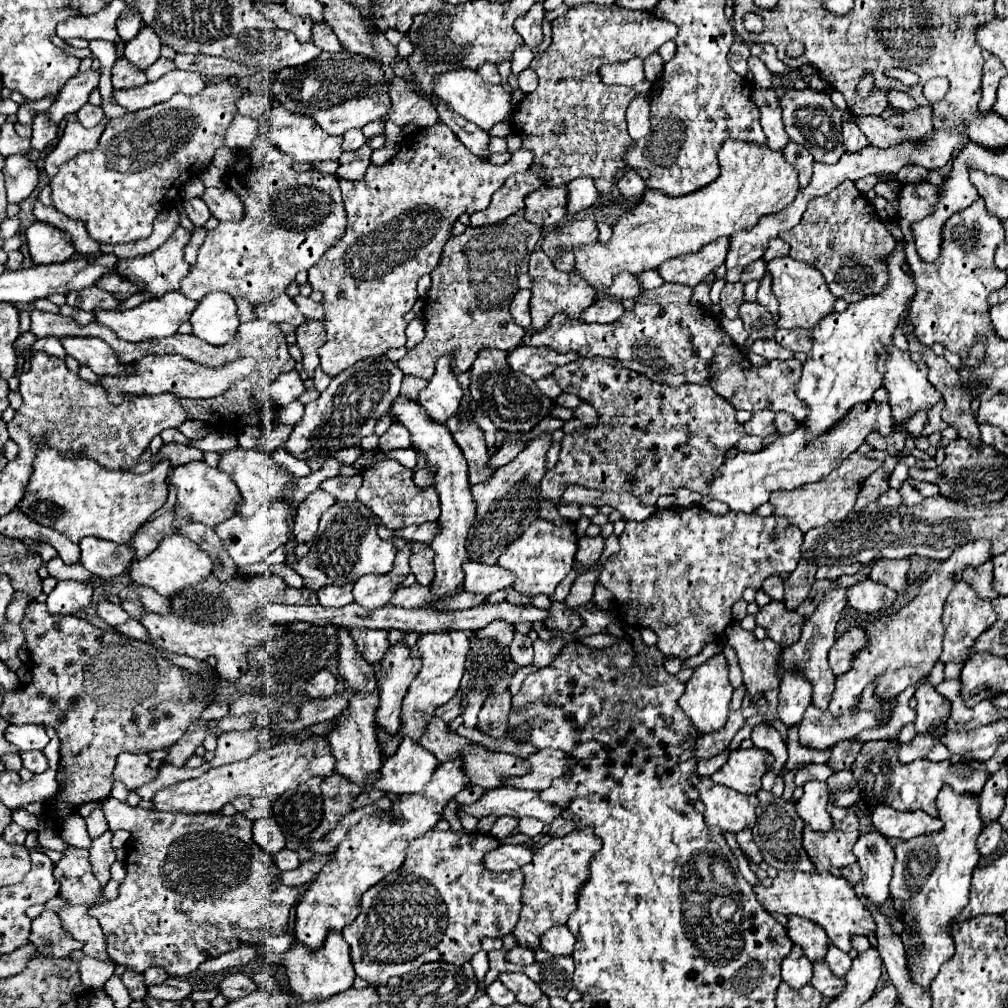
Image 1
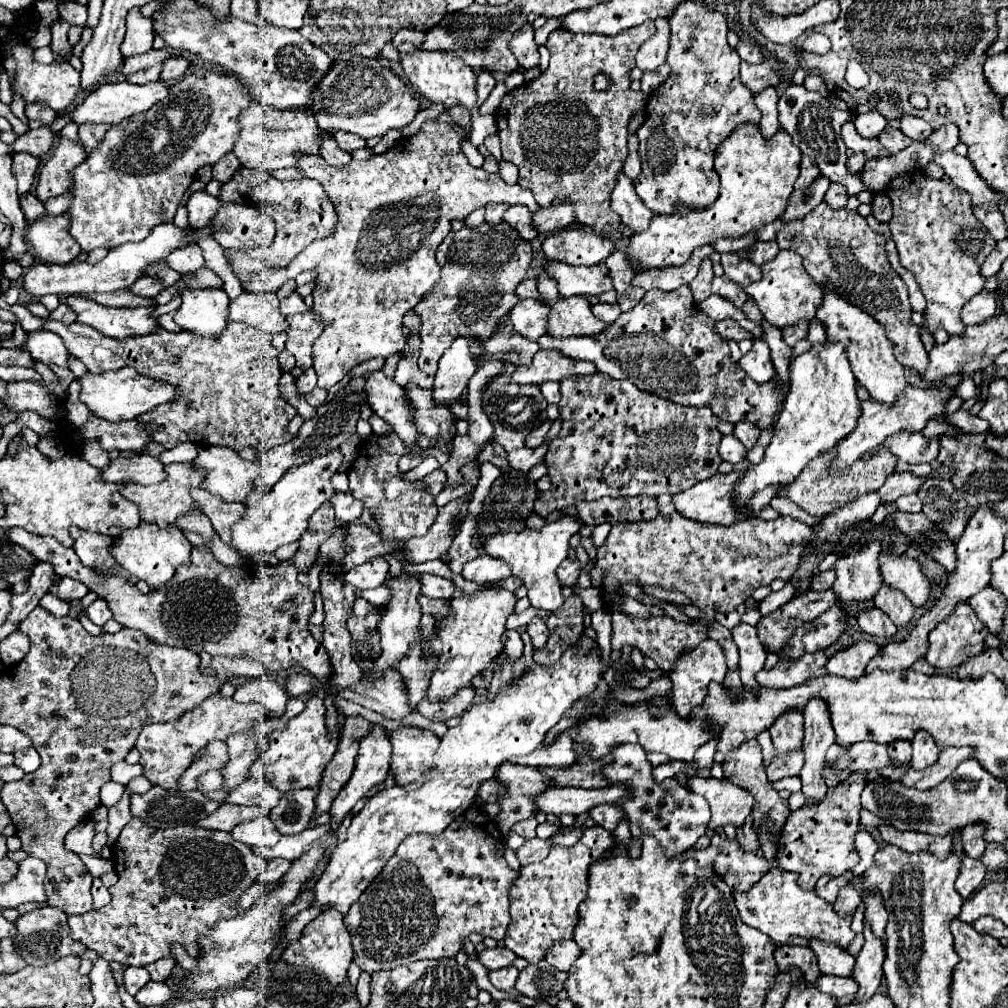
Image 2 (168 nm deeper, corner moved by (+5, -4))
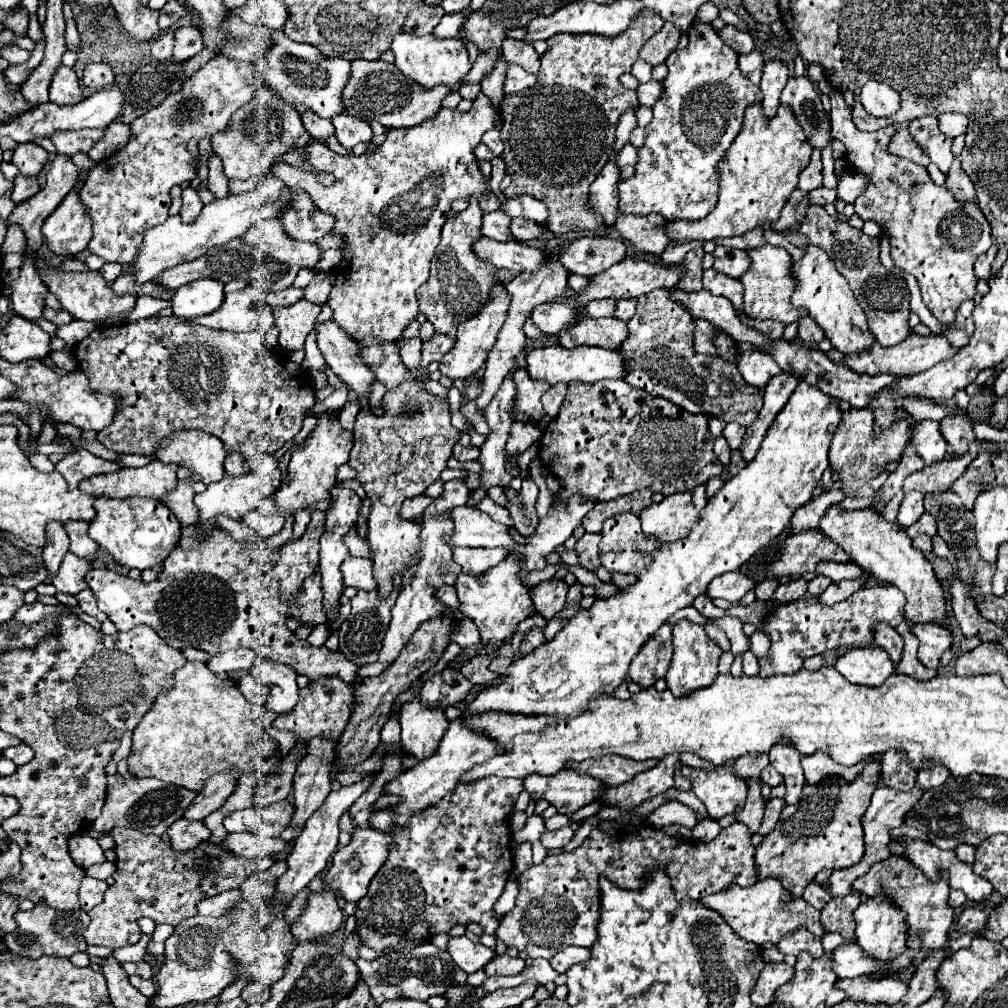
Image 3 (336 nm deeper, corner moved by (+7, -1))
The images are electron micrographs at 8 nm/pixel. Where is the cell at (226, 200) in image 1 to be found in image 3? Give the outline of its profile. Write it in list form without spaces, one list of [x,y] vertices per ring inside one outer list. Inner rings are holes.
[[[269,219],[261,225],[251,227],[245,235],[241,235],[241,241],[265,251],[279,263],[299,265],[307,269],[313,269],[323,253],[315,243],[301,243],[289,239],[277,219]]]

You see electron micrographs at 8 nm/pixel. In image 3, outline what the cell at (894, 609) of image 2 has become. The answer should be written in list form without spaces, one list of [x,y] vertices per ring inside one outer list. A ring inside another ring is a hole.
[[[909,619],[901,621],[901,625],[897,625],[897,631],[899,631],[899,635],[903,637],[905,645],[903,645],[901,661],[897,663],[895,671],[897,671],[897,673],[905,673],[905,675],[909,675],[909,677],[913,677],[913,679],[929,681],[929,679],[933,679],[933,677],[937,675],[937,671],[933,671],[933,669],[921,665],[921,661],[917,661],[917,639],[913,637],[913,633],[909,633],[911,625],[913,625],[913,621],[909,621]]]

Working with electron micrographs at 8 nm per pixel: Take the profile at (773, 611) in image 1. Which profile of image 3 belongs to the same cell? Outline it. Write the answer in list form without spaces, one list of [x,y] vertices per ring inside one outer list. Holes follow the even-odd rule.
[[[869,573],[863,575],[863,579],[857,579],[857,581],[841,581],[841,583],[831,583],[827,587],[827,591],[823,595],[819,595],[817,599],[823,603],[823,605],[833,605],[833,603],[839,603],[839,601],[845,601],[849,595],[853,595],[855,591],[859,591],[869,579]]]

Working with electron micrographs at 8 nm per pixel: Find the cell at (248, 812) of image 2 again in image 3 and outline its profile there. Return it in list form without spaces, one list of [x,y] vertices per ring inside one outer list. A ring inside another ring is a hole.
[[[183,817],[167,829],[167,835],[175,851],[187,851],[193,849],[197,843],[209,839],[211,831],[205,827],[203,821],[185,821]]]

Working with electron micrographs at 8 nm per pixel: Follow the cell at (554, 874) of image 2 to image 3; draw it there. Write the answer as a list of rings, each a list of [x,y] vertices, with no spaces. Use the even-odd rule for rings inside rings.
[[[733,823],[733,825],[725,827],[725,829],[721,829],[721,833],[719,833],[713,841],[709,841],[709,843],[703,843],[703,841],[691,841],[691,843],[689,843],[689,841],[677,841],[677,839],[673,839],[673,837],[669,837],[669,835],[661,833],[659,829],[649,827],[649,825],[643,825],[643,827],[639,827],[635,833],[625,833],[625,835],[619,835],[619,837],[617,837],[617,835],[605,835],[603,831],[599,831],[599,829],[595,827],[595,829],[589,833],[589,837],[587,837],[575,851],[571,851],[571,853],[559,853],[559,855],[547,855],[547,857],[543,859],[543,863],[531,865],[529,869],[525,869],[525,871],[519,875],[519,895],[517,895],[515,907],[513,907],[507,915],[503,915],[501,925],[499,925],[497,933],[495,933],[495,937],[501,939],[507,947],[515,947],[515,949],[519,949],[519,951],[525,951],[531,959],[537,959],[537,957],[551,959],[553,953],[557,953],[557,951],[561,951],[563,947],[569,947],[569,945],[591,947],[591,945],[595,943],[595,939],[597,939],[597,919],[599,919],[599,875],[607,875],[609,881],[613,881],[615,885],[623,887],[623,889],[639,889],[639,887],[641,887],[641,881],[643,881],[643,877],[645,877],[645,873],[651,871],[651,869],[659,869],[661,865],[667,869],[667,875],[671,877],[671,885],[673,885],[673,889],[675,889],[675,897],[677,897],[677,899],[683,899],[683,897],[699,899],[699,897],[705,897],[705,895],[711,895],[711,893],[719,893],[719,891],[725,889],[729,883],[731,883],[731,885],[737,883],[737,885],[741,885],[741,887],[749,887],[749,885],[753,885],[753,883],[757,881],[755,847],[753,847],[753,843],[751,843],[751,833],[749,833],[747,827],[741,825],[741,823]]]

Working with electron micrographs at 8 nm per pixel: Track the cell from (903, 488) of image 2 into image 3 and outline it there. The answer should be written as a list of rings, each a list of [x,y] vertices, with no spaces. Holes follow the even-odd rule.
[[[973,441],[973,445],[969,447],[969,451],[965,455],[955,457],[955,459],[945,459],[945,461],[939,461],[931,467],[923,467],[921,471],[911,473],[903,483],[903,493],[909,493],[909,491],[921,491],[921,493],[947,491],[949,485],[953,485],[953,481],[957,481],[961,477],[961,473],[965,473],[967,465],[977,457],[977,453],[981,449],[983,449],[981,441]]]

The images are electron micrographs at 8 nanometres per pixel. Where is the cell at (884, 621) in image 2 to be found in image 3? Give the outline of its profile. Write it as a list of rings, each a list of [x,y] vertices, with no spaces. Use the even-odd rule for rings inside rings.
[[[885,623],[877,625],[875,645],[881,647],[881,649],[885,649],[885,651],[891,655],[893,663],[897,665],[897,661],[899,661],[899,657],[901,657],[901,649],[903,649],[903,639],[901,639],[901,635],[899,635],[893,627],[889,627],[889,625],[885,625]]]

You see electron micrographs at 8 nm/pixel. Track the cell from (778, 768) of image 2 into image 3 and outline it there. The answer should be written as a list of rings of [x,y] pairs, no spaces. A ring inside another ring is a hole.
[[[769,765],[769,767],[765,767],[765,769],[761,771],[761,781],[767,783],[767,785],[771,785],[771,787],[783,783],[783,781],[781,781],[781,775],[773,769],[773,765]]]

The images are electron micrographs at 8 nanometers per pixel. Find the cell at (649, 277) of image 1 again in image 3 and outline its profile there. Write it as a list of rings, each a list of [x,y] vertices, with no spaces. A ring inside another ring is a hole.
[[[619,299],[617,301],[617,311],[615,311],[615,317],[627,321],[629,317],[635,315],[635,299]]]

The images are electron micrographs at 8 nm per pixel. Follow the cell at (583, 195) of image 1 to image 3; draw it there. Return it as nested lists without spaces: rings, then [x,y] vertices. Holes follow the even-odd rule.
[[[513,219],[511,221],[511,233],[517,241],[531,241],[537,239],[545,229],[541,229],[541,225],[533,225],[533,221],[521,221],[521,219]]]

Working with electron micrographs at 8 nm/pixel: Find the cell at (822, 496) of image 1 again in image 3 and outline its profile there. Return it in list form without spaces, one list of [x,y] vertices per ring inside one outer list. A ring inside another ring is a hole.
[[[851,407],[849,413],[843,413],[843,419],[833,435],[829,447],[829,469],[837,475],[837,481],[843,483],[841,491],[847,497],[873,497],[871,481],[885,471],[885,465],[891,461],[899,461],[901,453],[909,439],[909,413],[897,413],[897,421],[893,427],[885,429],[879,437],[873,437],[873,415],[869,409]]]

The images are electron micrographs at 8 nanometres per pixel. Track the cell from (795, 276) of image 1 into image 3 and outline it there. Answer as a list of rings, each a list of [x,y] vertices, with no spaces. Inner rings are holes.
[[[763,245],[763,247],[755,247],[747,251],[751,257],[751,267],[749,273],[745,273],[739,281],[743,283],[745,291],[745,315],[753,317],[753,319],[775,319],[781,323],[793,323],[799,317],[807,315],[805,307],[795,307],[791,303],[791,295],[793,289],[797,287],[797,281],[793,281],[793,259],[791,255],[783,249],[783,247],[775,247],[775,245]]]

